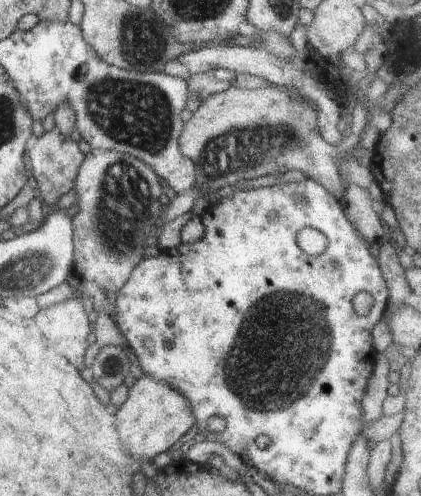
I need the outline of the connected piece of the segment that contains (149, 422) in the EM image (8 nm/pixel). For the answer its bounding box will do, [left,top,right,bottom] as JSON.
[116,374,194,462]

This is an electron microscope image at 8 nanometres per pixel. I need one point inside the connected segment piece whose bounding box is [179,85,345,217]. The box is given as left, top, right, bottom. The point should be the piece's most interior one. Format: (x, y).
(238, 134)

